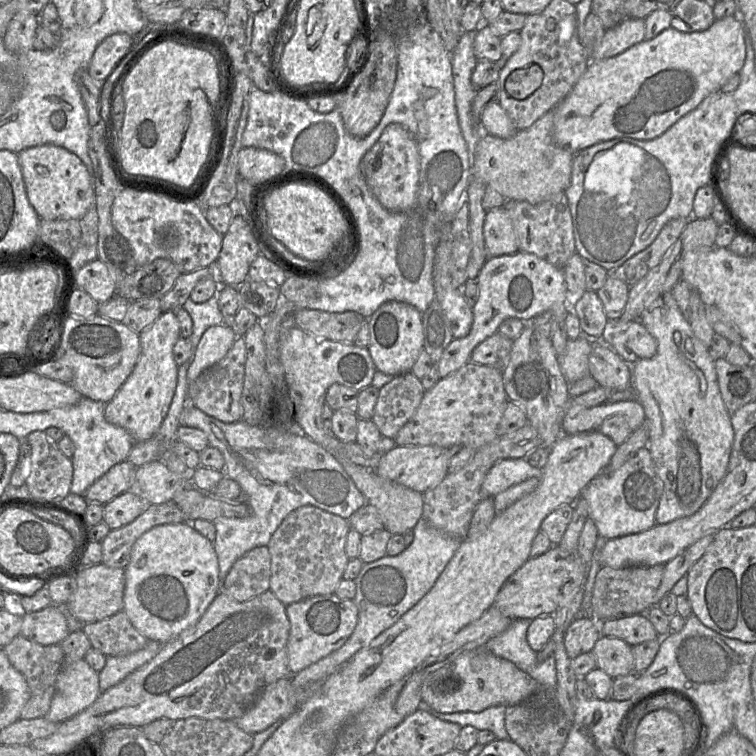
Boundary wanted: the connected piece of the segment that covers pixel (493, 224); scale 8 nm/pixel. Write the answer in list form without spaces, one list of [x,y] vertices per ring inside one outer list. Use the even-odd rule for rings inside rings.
[[[505,207],[487,210],[483,235],[487,258],[519,251],[512,220]]]

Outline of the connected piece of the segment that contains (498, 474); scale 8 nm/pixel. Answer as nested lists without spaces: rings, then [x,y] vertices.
[[[504,459],[497,462],[487,473],[482,486],[481,498],[494,498],[509,487],[529,478],[542,477],[542,470],[531,466],[526,459]]]

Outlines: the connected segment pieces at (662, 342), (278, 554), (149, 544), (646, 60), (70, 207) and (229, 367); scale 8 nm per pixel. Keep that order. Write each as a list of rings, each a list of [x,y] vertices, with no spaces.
[[[671,292],[664,293],[658,297],[641,315],[639,321],[645,326],[649,333],[656,339],[658,347],[654,357],[642,359],[631,365],[632,371],[632,387],[636,393],[636,399],[641,403],[645,411],[645,423],[649,430],[648,448],[651,452],[652,459],[655,464],[656,473],[662,480],[664,490],[660,498],[660,504],[656,511],[656,524],[663,525],[674,520],[691,516],[696,513],[710,497],[717,485],[723,480],[727,473],[728,463],[734,442],[734,430],[731,423],[731,416],[725,407],[714,364],[714,355],[710,348],[707,348],[693,333],[690,323],[684,317],[677,302]]]
[[[312,505],[289,513],[272,535],[267,547],[271,556],[270,590],[284,604],[334,594],[348,563],[345,552],[348,520]]]
[[[190,522],[157,525],[134,543],[125,570],[123,611],[132,625],[148,640],[163,644],[192,627],[220,592],[219,565],[213,542],[193,528]]]
[[[732,15],[715,20],[704,31],[683,33],[669,27],[651,40],[645,39],[614,57],[591,60],[568,95],[552,108],[554,142],[575,155],[589,146],[618,137],[654,139],[695,109],[708,95],[720,91],[723,84],[741,70],[745,56],[745,28]]]
[[[52,144],[30,147],[17,154],[27,198],[40,219],[80,220],[87,213],[89,208],[95,205],[94,175],[89,174],[87,167],[76,154],[63,147]]]
[[[236,336],[232,348],[218,363],[202,372],[188,385],[188,396],[191,404],[223,423],[234,423],[242,420],[243,408],[241,396],[243,390],[246,362],[246,346],[243,336]]]

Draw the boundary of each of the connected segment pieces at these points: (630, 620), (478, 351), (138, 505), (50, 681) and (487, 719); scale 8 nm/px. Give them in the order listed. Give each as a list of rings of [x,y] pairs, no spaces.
[[[646,614],[605,620],[600,622],[600,632],[603,636],[622,639],[631,647],[659,637]]]
[[[496,332],[473,350],[470,361],[504,370],[510,358],[513,342],[513,340]]]
[[[126,491],[103,506],[103,521],[110,530],[121,528],[140,516],[147,505],[140,496]]]
[[[19,634],[3,647],[3,650],[11,665],[25,678],[30,691],[30,697],[20,713],[20,719],[45,717],[55,693],[58,674],[66,660],[62,647],[60,644],[40,645]]]
[[[421,701],[418,709],[424,710],[433,716],[448,722],[453,722],[461,727],[473,726],[478,731],[490,730],[496,736],[496,739],[510,739],[505,728],[506,706],[498,705],[489,707],[481,712],[457,712],[442,713],[434,710],[427,703]]]

